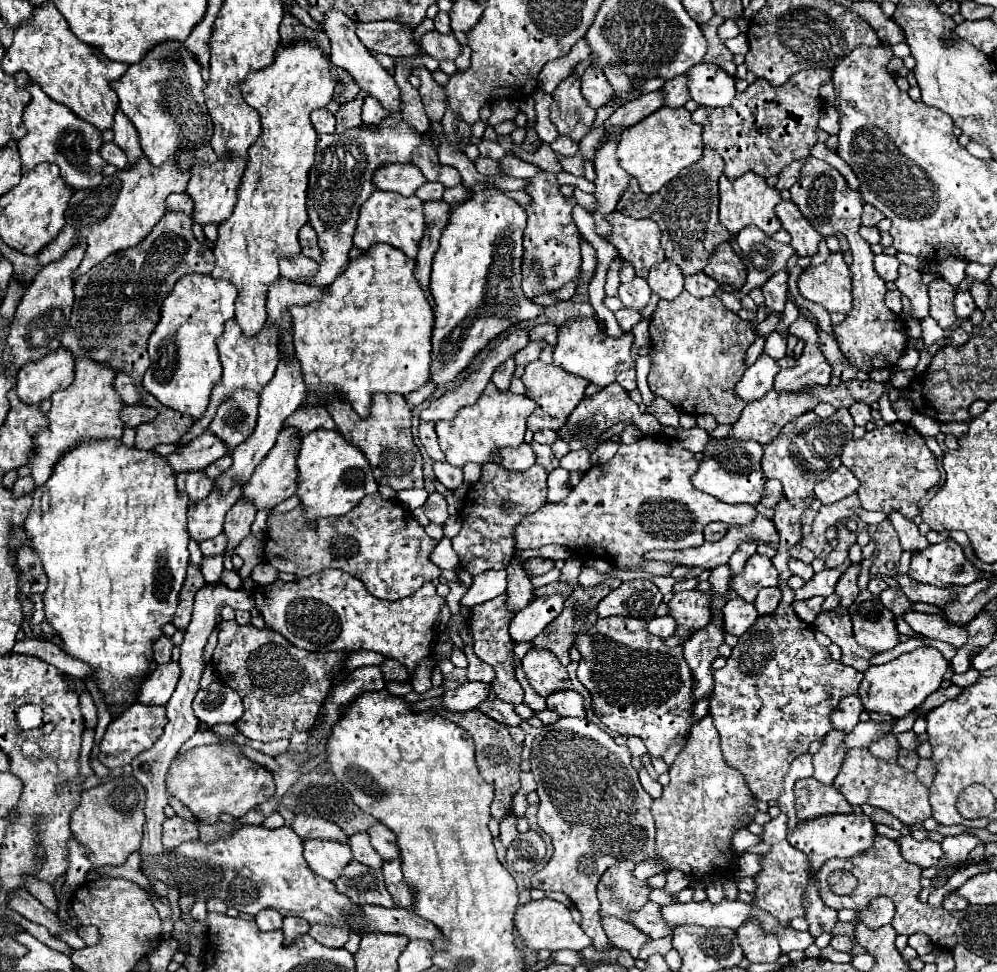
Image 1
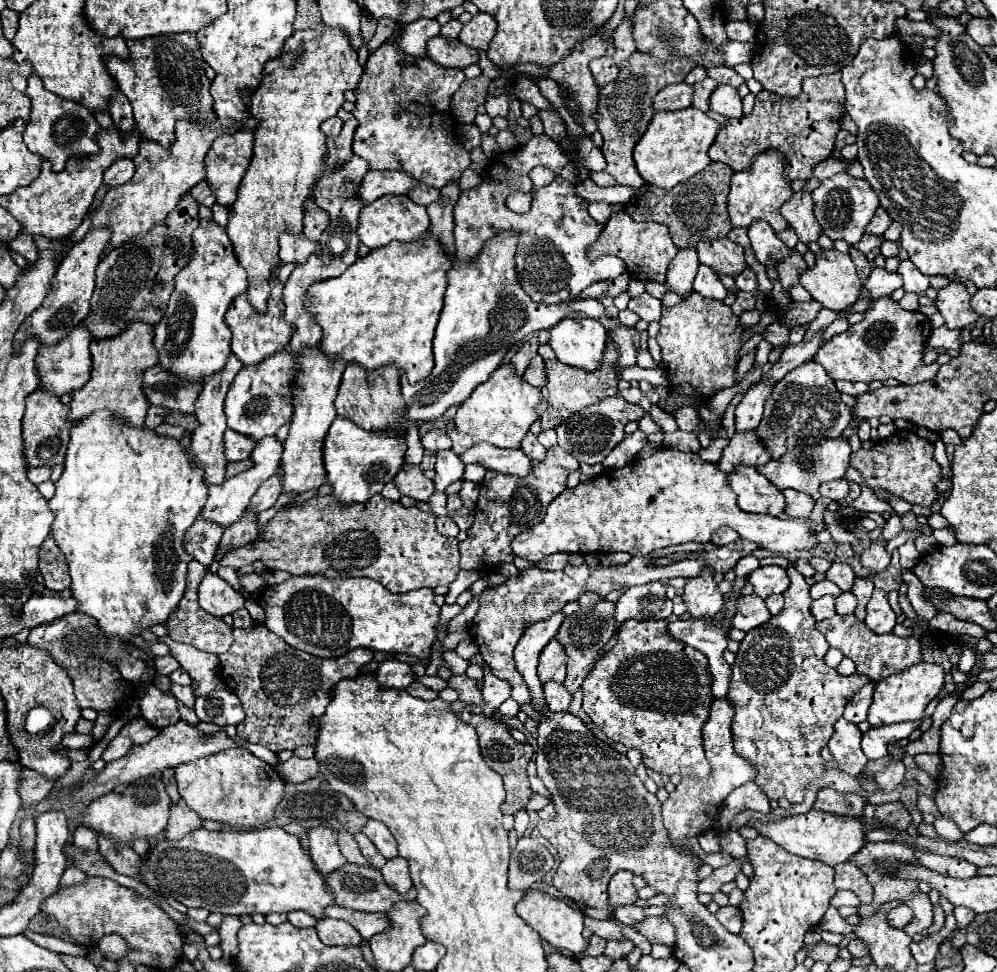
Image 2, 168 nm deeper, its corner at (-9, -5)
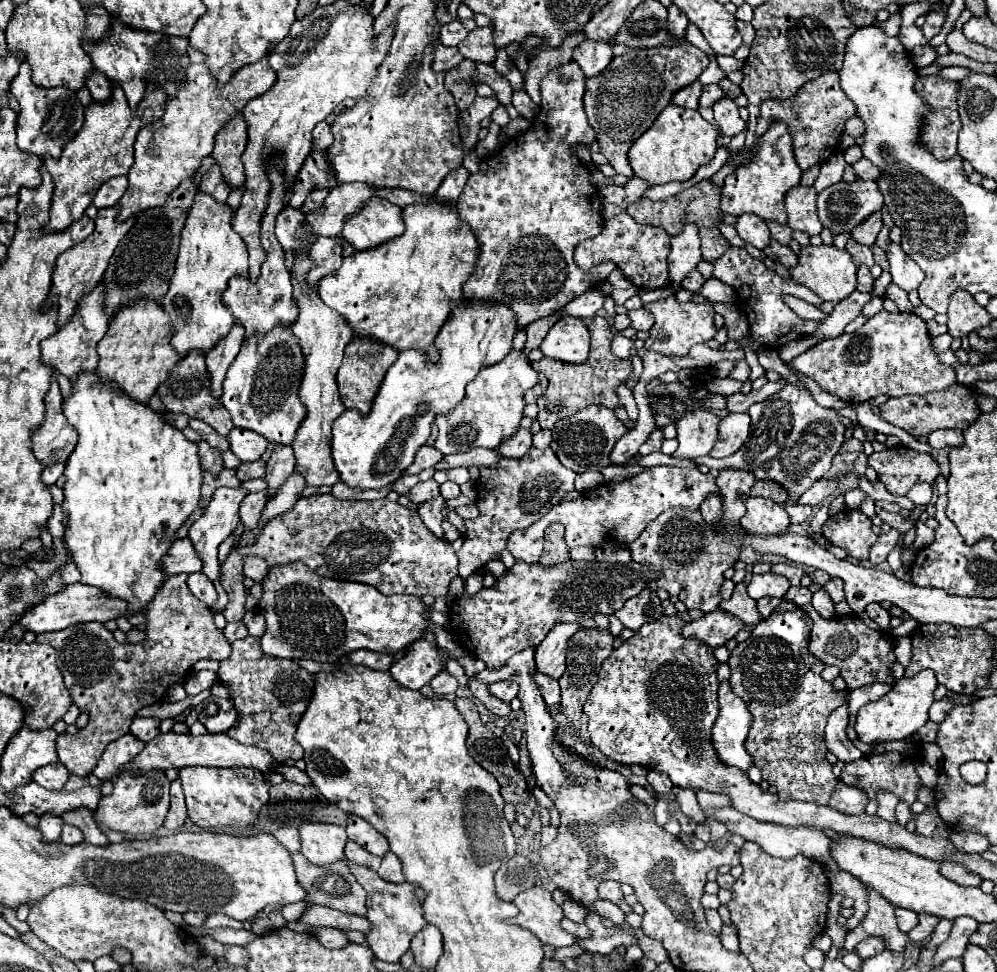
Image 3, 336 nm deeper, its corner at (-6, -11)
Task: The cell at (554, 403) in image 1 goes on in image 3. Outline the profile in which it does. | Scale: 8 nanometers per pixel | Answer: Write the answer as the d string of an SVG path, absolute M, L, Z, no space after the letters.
M594 317L588 323L590 331L590 355L584 363L560 363L556 359L542 357L540 361L532 361L532 367L542 371L548 379L548 389L542 397L538 397L538 421L542 429L554 429L560 419L574 415L574 411L586 409L590 405L604 405L608 409L616 409L620 399L616 395L618 385L626 383L632 377L632 363L628 359L618 359L610 351L610 341L614 333L604 317Z

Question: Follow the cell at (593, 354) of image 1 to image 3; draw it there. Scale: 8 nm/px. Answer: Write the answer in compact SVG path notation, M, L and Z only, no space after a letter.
M562 317L540 343L540 351L566 363L584 363L590 351L590 333L582 319Z

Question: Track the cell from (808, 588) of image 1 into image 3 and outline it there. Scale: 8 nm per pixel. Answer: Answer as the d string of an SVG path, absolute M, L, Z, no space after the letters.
M798 585L798 587L790 587L790 589L788 589L788 593L786 593L784 597L786 597L788 601L796 603L798 607L802 607L802 605L810 603L810 599L812 599L812 593L810 593L806 587Z

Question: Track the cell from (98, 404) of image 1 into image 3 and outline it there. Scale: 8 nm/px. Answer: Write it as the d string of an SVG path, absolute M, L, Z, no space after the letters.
M140 299L120 311L112 321L104 339L98 343L100 377L118 383L134 401L148 403L160 383L168 379L172 367L182 361L186 355L176 355L170 345L172 339L172 323L168 323L168 315L164 315L164 307L160 303L152 303L148 299Z

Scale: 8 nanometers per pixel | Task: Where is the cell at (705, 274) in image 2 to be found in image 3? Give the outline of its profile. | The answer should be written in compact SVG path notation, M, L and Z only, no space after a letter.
M694 269L692 273L688 273L688 277L684 277L684 281L680 283L682 285L682 289L688 289L688 291L692 291L692 293L696 293L700 287L702 287L702 283L704 283L706 279Z

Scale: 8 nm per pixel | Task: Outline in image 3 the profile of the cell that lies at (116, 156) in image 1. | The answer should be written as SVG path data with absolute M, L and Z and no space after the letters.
M112 177L112 179L108 179L108 181L98 189L92 205L98 207L98 209L116 205L116 203L120 201L120 197L124 195L126 187L128 187L128 177Z

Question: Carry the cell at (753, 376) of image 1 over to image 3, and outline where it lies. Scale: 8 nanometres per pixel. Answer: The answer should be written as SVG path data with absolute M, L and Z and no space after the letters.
M730 413L726 419L720 421L718 441L714 443L710 455L728 457L736 453L748 439L748 431L750 431L750 415L748 413Z

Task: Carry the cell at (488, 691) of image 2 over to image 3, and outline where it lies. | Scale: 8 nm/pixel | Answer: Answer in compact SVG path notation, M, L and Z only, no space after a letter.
M498 681L498 683L488 685L488 689L490 689L492 695L496 695L498 699L502 699L506 703L512 701L518 695L518 687L516 687L514 681Z

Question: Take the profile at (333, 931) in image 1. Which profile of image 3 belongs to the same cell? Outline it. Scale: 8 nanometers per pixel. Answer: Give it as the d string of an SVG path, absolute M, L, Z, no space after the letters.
M322 927L322 929L316 929L316 937L318 941L328 947L328 949L342 949L348 945L348 937L344 935L344 931L340 929L328 929L328 927Z

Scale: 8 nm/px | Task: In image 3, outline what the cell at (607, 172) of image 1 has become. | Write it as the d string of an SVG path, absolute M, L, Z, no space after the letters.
M690 43L674 47L636 49L624 55L614 55L612 63L600 75L586 79L586 115L590 125L598 133L602 155L616 169L616 173L626 177L634 175L628 165L628 149L644 131L648 131L662 109L670 103L672 95L678 89L694 83L708 67L708 63L708 55Z

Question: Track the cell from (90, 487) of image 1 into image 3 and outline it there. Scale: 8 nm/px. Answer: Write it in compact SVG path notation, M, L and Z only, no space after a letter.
M96 371L80 373L72 379L72 393L64 399L64 415L80 435L64 469L66 499L62 509L68 511L64 541L72 551L72 561L82 573L82 583L124 599L130 607L130 615L140 613L164 583L160 559L174 543L174 533L184 525L190 513L198 509L202 485L198 445L188 441L164 415L130 399L116 383L100 379Z

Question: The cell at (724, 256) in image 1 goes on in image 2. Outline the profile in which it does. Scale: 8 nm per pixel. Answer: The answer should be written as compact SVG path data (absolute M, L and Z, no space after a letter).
M715 239L711 243L697 243L699 261L711 267L717 275L739 275L747 267L743 259L743 247L729 239Z

